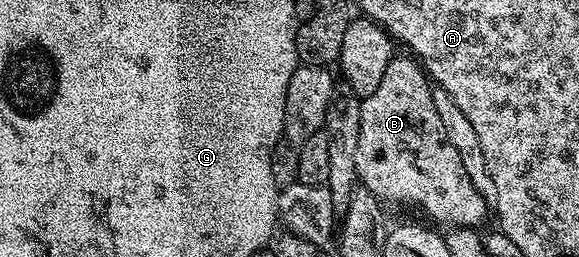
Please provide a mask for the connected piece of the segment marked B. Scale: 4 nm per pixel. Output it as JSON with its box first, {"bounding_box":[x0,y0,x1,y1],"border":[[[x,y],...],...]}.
{"bounding_box":[355,55,487,226],"border":[[[394,55],[375,94],[366,96],[361,101],[359,150],[355,150],[358,181],[362,185],[366,184],[377,196],[414,200],[415,203],[422,204],[429,215],[439,220],[457,224],[456,226],[477,226],[487,211],[486,202],[479,190],[475,190],[455,146],[451,146],[443,122],[439,122],[439,110],[435,110],[430,77],[416,59],[406,56]]]}

